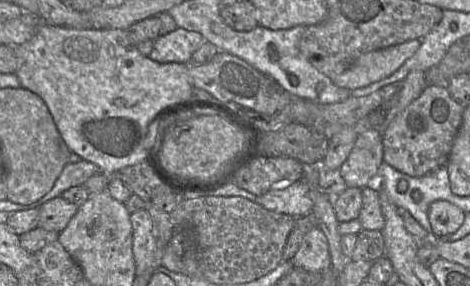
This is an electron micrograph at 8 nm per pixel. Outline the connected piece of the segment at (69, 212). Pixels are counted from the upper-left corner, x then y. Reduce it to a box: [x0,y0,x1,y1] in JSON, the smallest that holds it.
[38,197,78,233]

